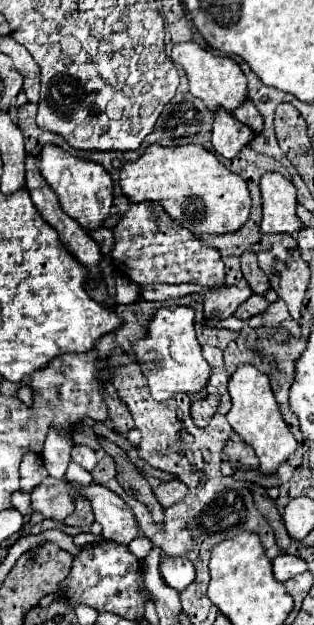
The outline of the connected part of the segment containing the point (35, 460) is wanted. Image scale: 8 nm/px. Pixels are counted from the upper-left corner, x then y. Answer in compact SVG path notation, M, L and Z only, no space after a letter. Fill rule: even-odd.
M34 453L24 455L24 461L20 465L22 491L26 491L26 493L34 491L34 487L38 487L46 477L48 477L48 471L46 471L44 463L40 461L40 457L34 455Z

